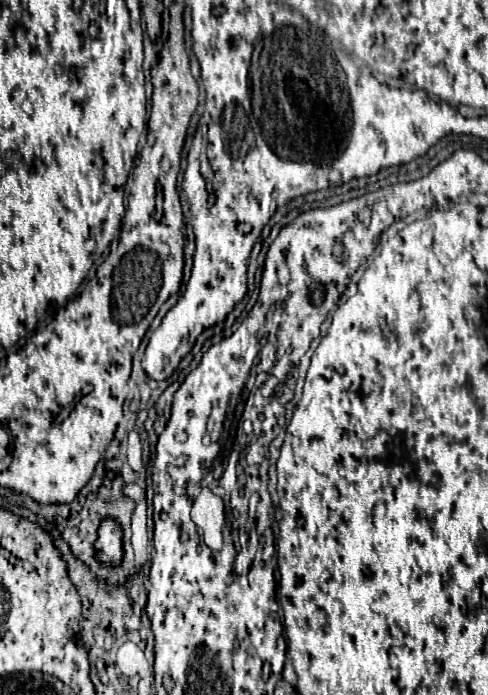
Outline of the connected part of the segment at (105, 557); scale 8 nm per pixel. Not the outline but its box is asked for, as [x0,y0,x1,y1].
[96,520,122,564]

